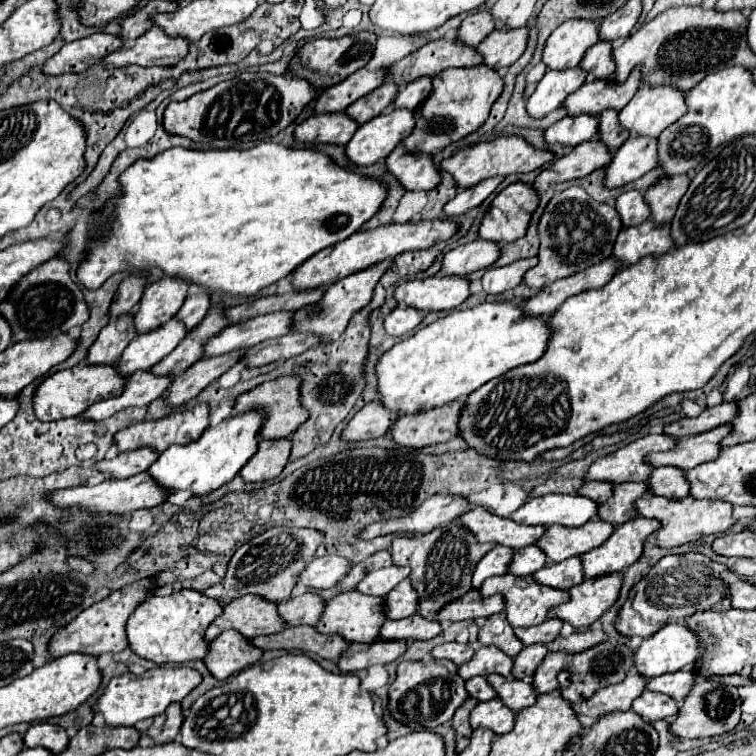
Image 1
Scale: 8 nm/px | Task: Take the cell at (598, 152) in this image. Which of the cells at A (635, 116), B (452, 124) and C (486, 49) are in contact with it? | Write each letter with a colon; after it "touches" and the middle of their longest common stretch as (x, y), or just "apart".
A: apart
B: apart
C: apart

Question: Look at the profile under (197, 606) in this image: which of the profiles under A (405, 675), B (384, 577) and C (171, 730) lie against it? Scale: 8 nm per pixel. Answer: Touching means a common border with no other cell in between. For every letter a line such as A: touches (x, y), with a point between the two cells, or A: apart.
A: apart
B: apart
C: apart

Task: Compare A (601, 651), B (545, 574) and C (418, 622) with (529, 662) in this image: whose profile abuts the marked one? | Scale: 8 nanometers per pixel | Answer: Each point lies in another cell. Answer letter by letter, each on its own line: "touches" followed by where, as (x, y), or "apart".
A: touches (538, 666)
B: apart
C: apart

